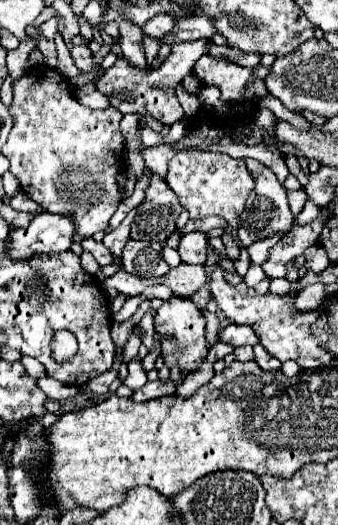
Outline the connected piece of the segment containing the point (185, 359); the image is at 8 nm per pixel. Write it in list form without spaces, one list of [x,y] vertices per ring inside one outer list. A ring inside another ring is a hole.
[[[172,297],[168,301],[164,301],[164,305],[156,311],[154,317],[154,325],[158,335],[162,337],[160,341],[160,351],[164,357],[164,363],[168,367],[176,365],[180,367],[180,373],[186,377],[194,371],[200,369],[200,365],[206,361],[208,355],[208,347],[206,347],[206,337],[204,337],[204,315],[202,311],[190,301],[190,299],[182,299],[182,297]]]

